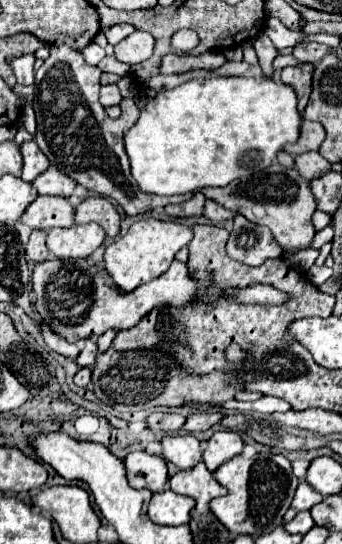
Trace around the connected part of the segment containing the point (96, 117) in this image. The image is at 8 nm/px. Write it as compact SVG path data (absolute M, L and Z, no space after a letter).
M50 46L50 56L36 72L36 96L32 108L36 112L36 134L34 140L38 148L46 154L52 168L58 168L66 176L70 176L76 184L82 184L86 190L98 192L104 198L116 200L126 214L136 216L150 212L158 206L182 204L192 198L186 196L152 196L138 192L136 182L130 174L128 156L124 152L122 134L134 126L138 120L140 109L131 98L123 98L121 116L112 120L104 114L104 106L98 100L100 90L100 68L84 62L84 56L66 46Z

